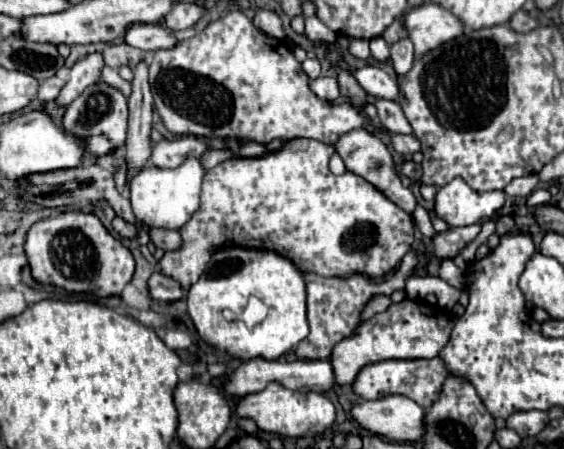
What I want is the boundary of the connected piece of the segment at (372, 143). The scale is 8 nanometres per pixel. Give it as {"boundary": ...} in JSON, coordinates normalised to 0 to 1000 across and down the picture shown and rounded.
{"boundary":[[[637,285],[637,290],[622,290],[615,298],[608,298],[601,307],[601,316],[594,321],[594,334],[598,343],[608,352],[612,361],[612,374],[640,396],[647,396],[654,410],[661,410],[665,419],[672,419],[690,445],[697,445],[704,459],[711,459],[715,468],[722,472],[732,472],[736,459],[739,459],[739,445],[732,437],[729,423],[722,423],[715,410],[711,410],[711,396],[707,396],[707,383],[704,383],[704,365],[693,347],[693,334],[686,330],[686,321],[679,321],[665,298]]]}

